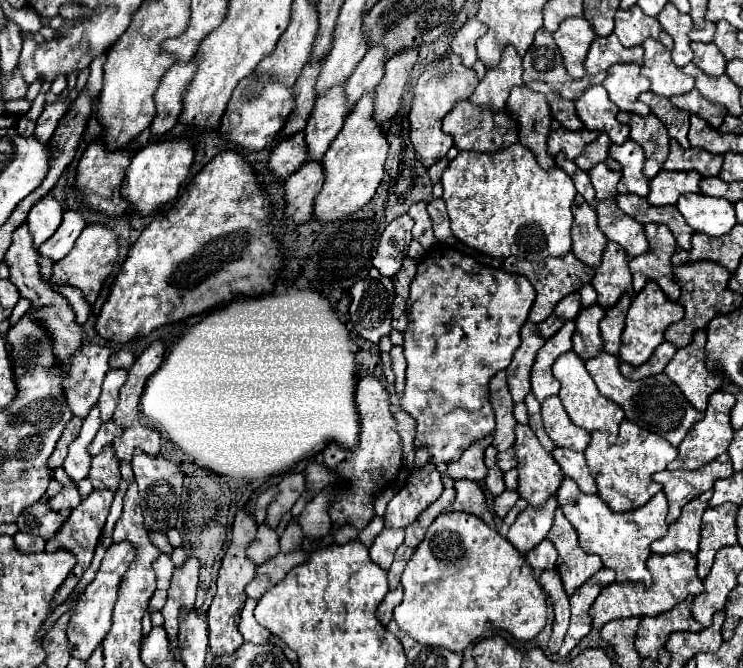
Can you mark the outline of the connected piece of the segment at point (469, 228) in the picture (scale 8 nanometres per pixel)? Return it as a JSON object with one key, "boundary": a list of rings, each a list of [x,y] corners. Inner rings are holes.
{"boundary":[[[513,143],[493,153],[459,151],[459,155],[447,165],[441,183],[443,199],[447,203],[447,213],[451,219],[451,231],[465,245],[493,257],[517,255],[525,259],[541,259],[549,255],[561,257],[571,251],[571,205],[577,195],[573,181],[557,165],[549,171],[541,169],[535,161],[535,155],[525,145]]]}

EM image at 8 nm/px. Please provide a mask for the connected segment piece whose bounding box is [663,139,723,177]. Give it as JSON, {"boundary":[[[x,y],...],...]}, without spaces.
{"boundary":[[[671,139],[671,153],[663,165],[667,171],[697,171],[703,177],[717,177],[723,169],[723,155],[713,155],[705,149],[683,149]]]}

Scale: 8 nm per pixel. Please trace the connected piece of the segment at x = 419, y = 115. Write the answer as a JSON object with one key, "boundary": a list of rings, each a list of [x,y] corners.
{"boundary":[[[443,59],[445,63],[435,63],[433,73],[429,75],[429,69],[417,79],[415,83],[415,97],[411,103],[411,113],[409,113],[409,123],[411,123],[411,141],[415,145],[417,157],[421,159],[421,163],[425,167],[431,167],[435,161],[439,161],[441,157],[447,155],[447,151],[453,147],[453,137],[449,133],[443,133],[441,129],[441,121],[443,117],[453,109],[453,105],[459,99],[467,99],[479,79],[475,75],[473,69],[467,69],[461,65],[461,59],[453,59],[457,63],[449,63],[449,59]]]}

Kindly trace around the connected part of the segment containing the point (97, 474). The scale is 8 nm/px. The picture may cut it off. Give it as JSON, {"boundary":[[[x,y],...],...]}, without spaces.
{"boundary":[[[105,445],[97,457],[93,457],[91,463],[91,473],[89,479],[93,487],[103,487],[103,489],[117,489],[117,483],[121,479],[119,475],[119,459],[113,453],[113,445]]]}

